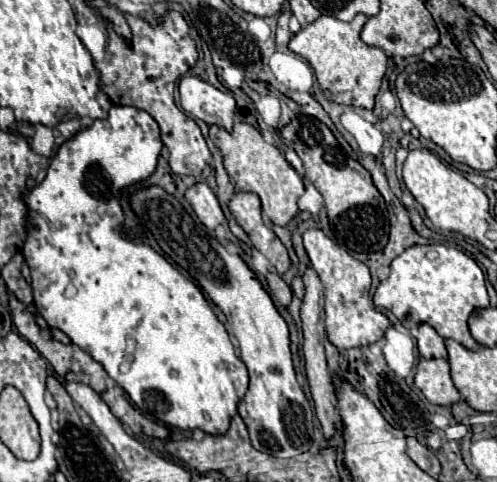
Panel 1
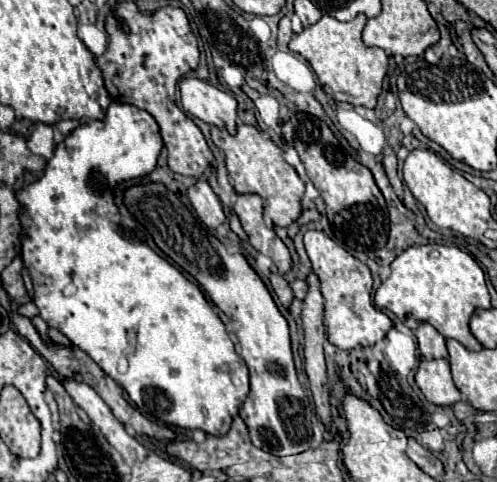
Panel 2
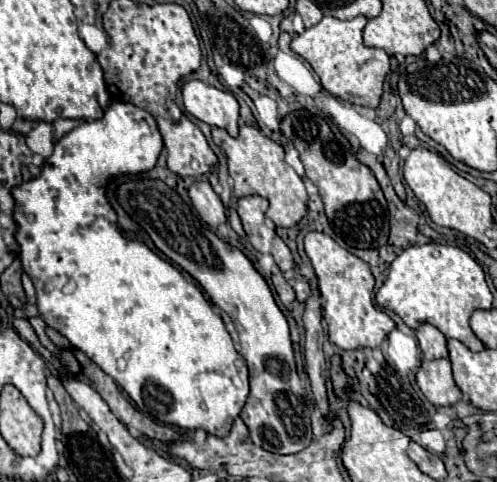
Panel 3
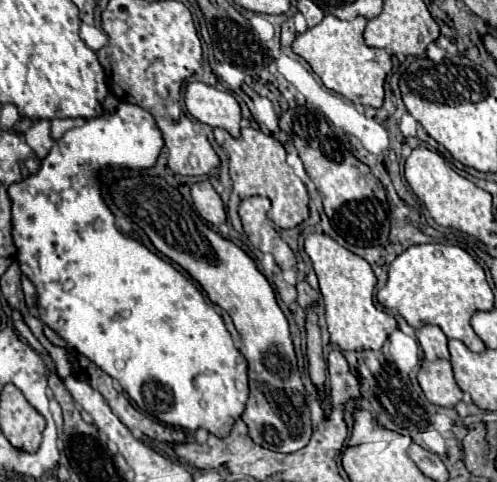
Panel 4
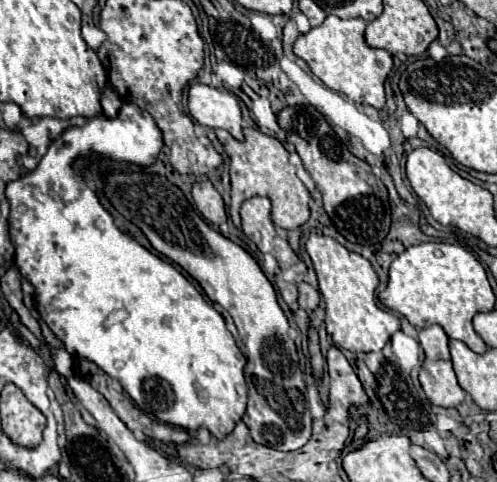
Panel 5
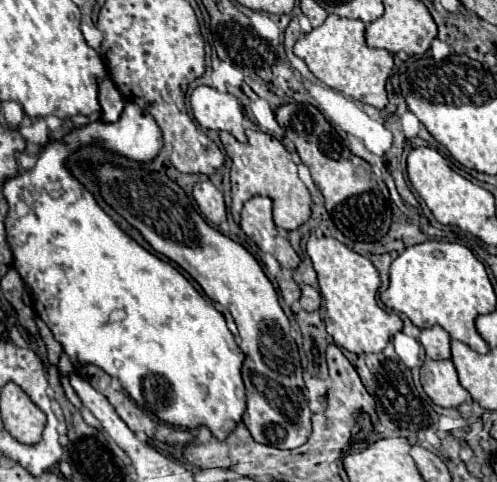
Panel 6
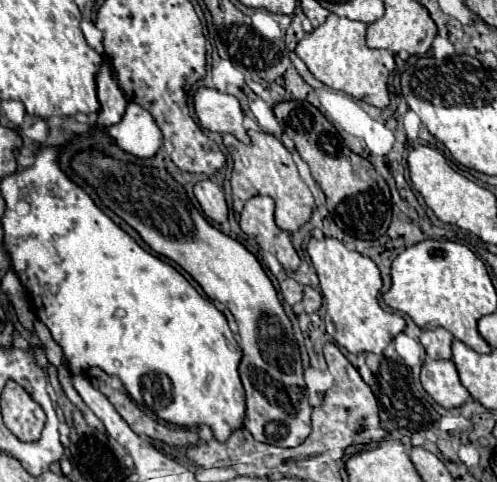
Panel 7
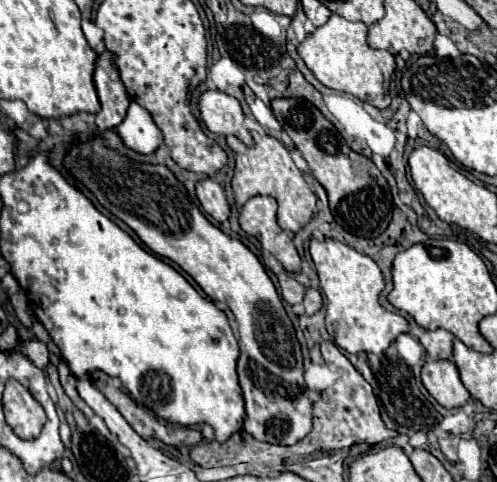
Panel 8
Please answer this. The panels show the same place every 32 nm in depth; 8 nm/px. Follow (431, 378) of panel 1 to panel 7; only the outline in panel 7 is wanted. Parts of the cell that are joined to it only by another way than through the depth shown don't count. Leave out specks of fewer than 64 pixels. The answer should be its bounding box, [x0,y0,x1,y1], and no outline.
[420,360,468,408]

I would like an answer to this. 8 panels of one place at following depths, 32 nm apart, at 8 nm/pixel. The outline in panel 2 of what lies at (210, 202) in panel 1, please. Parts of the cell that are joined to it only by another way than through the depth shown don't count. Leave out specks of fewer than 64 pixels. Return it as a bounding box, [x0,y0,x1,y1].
[186,180,226,228]

